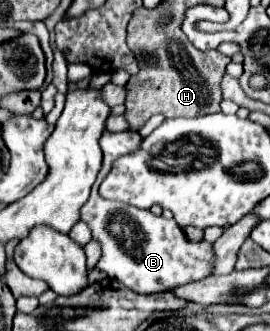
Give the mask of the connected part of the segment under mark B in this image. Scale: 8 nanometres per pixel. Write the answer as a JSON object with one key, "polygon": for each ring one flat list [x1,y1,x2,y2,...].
{"polygon":[[104,131,102,133,100,149,104,153,104,163,102,163,98,179,92,187,90,199,82,207,82,221,86,221,90,225,94,239,100,241,100,245,102,245,102,257,96,267,100,271,104,271,108,277,124,283,128,289,132,289,140,295,152,295,152,293,172,291,180,285,200,281,208,275,212,275,216,255,214,255,212,243,188,241,174,219,166,221,164,217,156,217,150,211,142,211,138,207,108,201,98,195,98,187,100,187,102,179,108,175,114,159,136,151,140,147,140,143,142,143,142,137,136,131,126,131,126,133]]}

